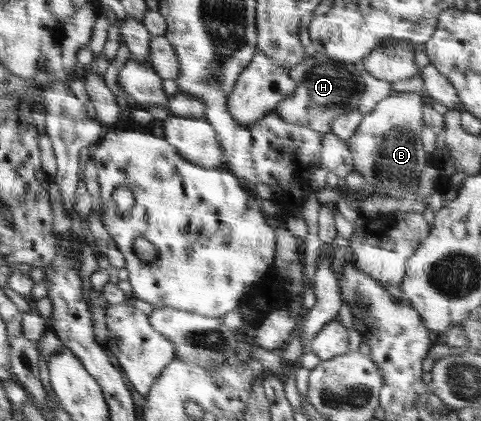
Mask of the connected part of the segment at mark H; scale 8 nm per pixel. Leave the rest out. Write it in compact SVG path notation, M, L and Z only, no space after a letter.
M323 54L308 57L290 69L291 78L297 83L295 92L287 95L273 110L282 121L290 125L302 125L321 135L330 132L330 126L340 117L358 109L362 97L364 79L355 63L330 59Z

